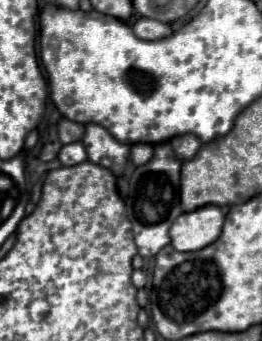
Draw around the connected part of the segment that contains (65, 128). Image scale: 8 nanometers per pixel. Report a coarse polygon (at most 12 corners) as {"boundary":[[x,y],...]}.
{"boundary":[[67,118],[59,122],[61,144],[79,142],[83,136],[83,124]]}

